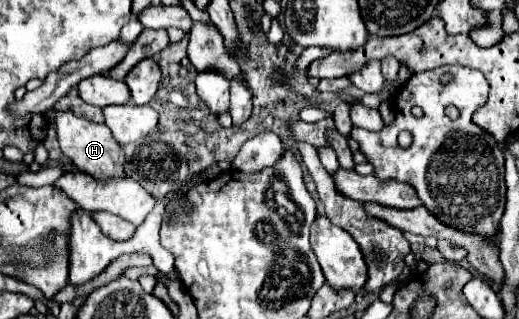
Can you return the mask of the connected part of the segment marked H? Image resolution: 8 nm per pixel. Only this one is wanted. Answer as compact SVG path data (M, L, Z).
M56 112L56 128L58 128L58 142L60 142L62 154L68 156L78 170L90 174L96 180L126 178L126 172L124 172L126 158L124 158L122 146L114 140L114 136L110 136L110 130L106 128L106 124L88 122L86 118L74 116L72 112Z

